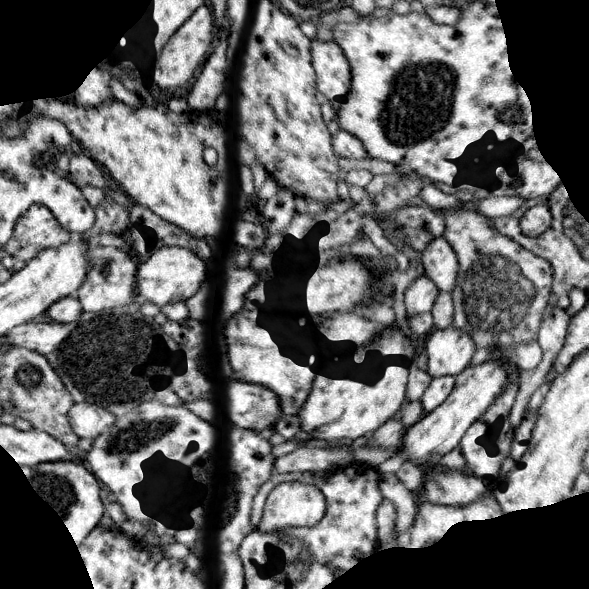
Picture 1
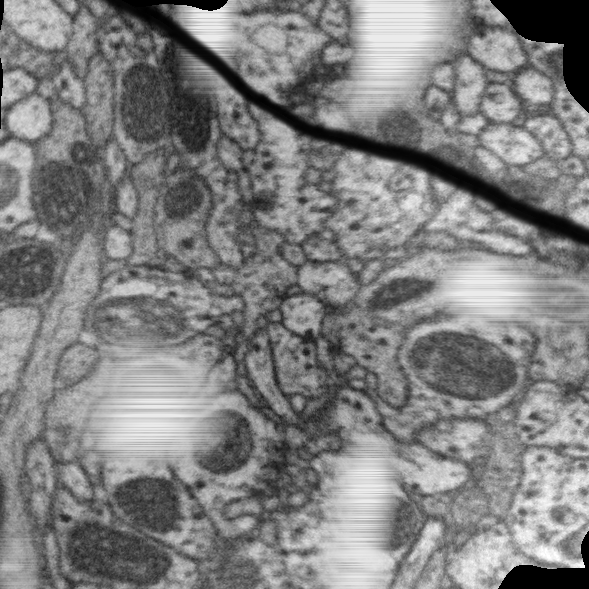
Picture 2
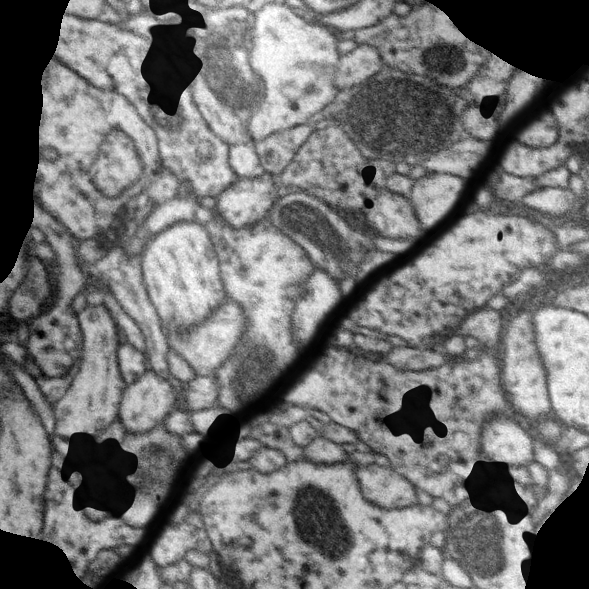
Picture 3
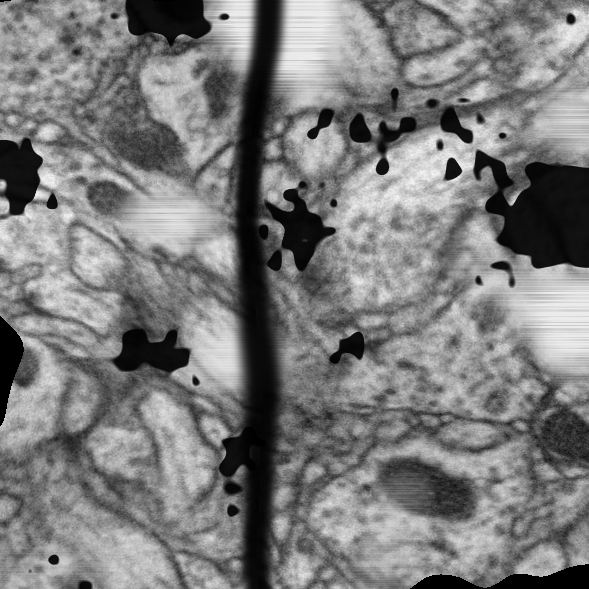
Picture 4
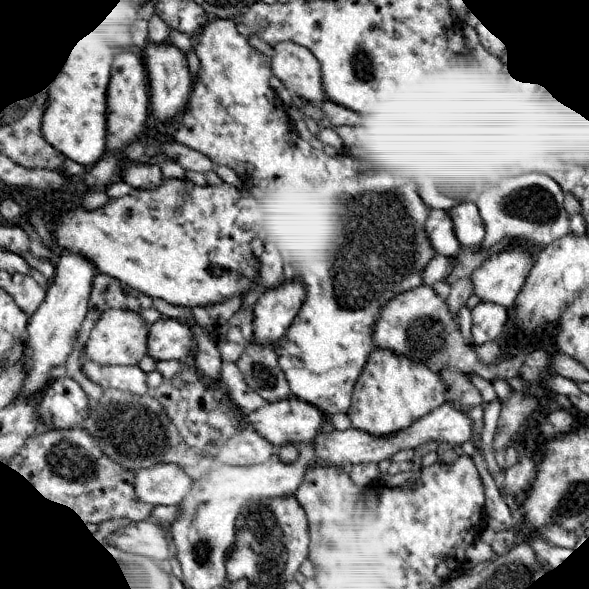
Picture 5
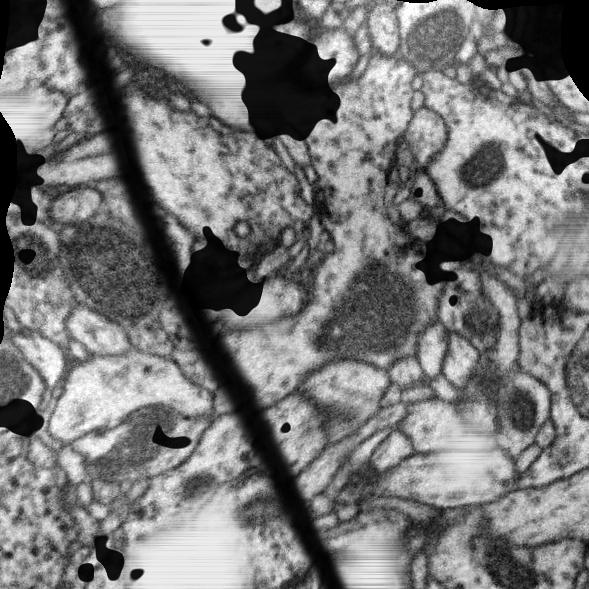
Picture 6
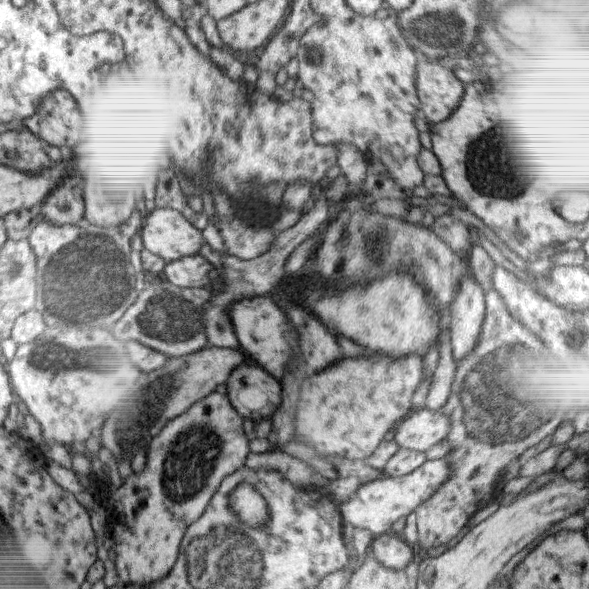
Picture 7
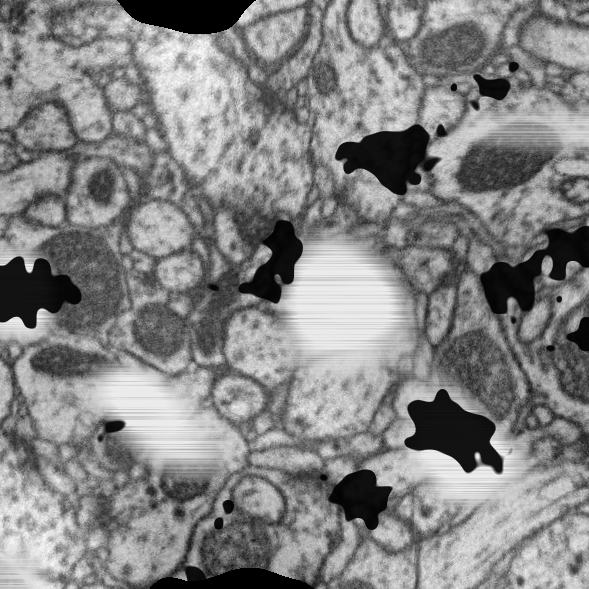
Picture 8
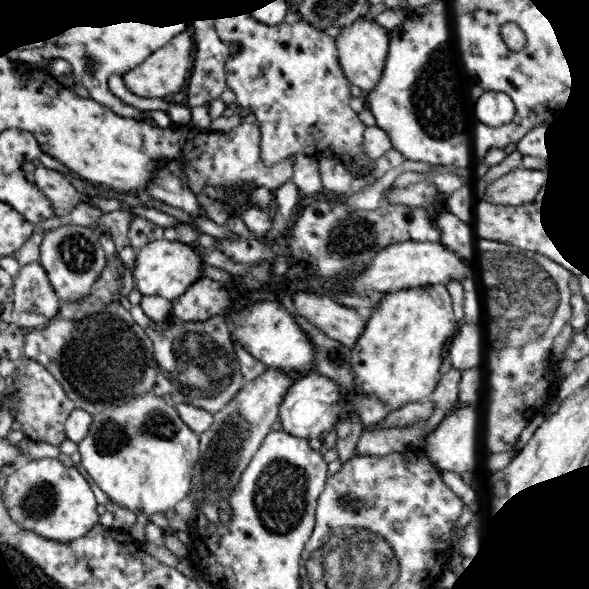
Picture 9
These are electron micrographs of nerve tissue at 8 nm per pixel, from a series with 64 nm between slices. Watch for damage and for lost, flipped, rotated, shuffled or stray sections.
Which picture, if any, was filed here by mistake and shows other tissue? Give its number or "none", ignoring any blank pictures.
2

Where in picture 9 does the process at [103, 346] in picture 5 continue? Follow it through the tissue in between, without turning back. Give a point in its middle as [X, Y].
[168, 268]

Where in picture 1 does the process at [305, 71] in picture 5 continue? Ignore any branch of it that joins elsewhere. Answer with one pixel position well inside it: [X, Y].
[332, 68]

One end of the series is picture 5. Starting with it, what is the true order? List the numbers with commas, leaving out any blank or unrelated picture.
5, 6, 3, 4, 1, 8, 7, 9

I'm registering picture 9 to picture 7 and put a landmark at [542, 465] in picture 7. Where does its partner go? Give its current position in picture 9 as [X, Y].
[577, 346]

